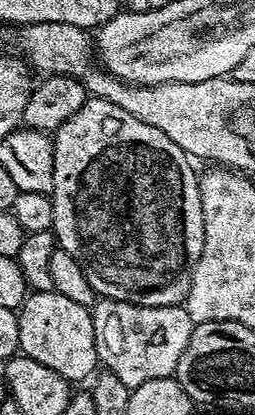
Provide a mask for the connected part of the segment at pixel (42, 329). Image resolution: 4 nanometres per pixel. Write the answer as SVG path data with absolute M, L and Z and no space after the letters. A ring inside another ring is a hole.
M55 290L33 291L26 294L21 302L17 324L20 354L31 357L31 361L39 361L39 365L47 365L47 369L55 369L55 373L68 379L70 384L77 385L80 379L88 380L98 370L95 327L90 308L78 305Z

